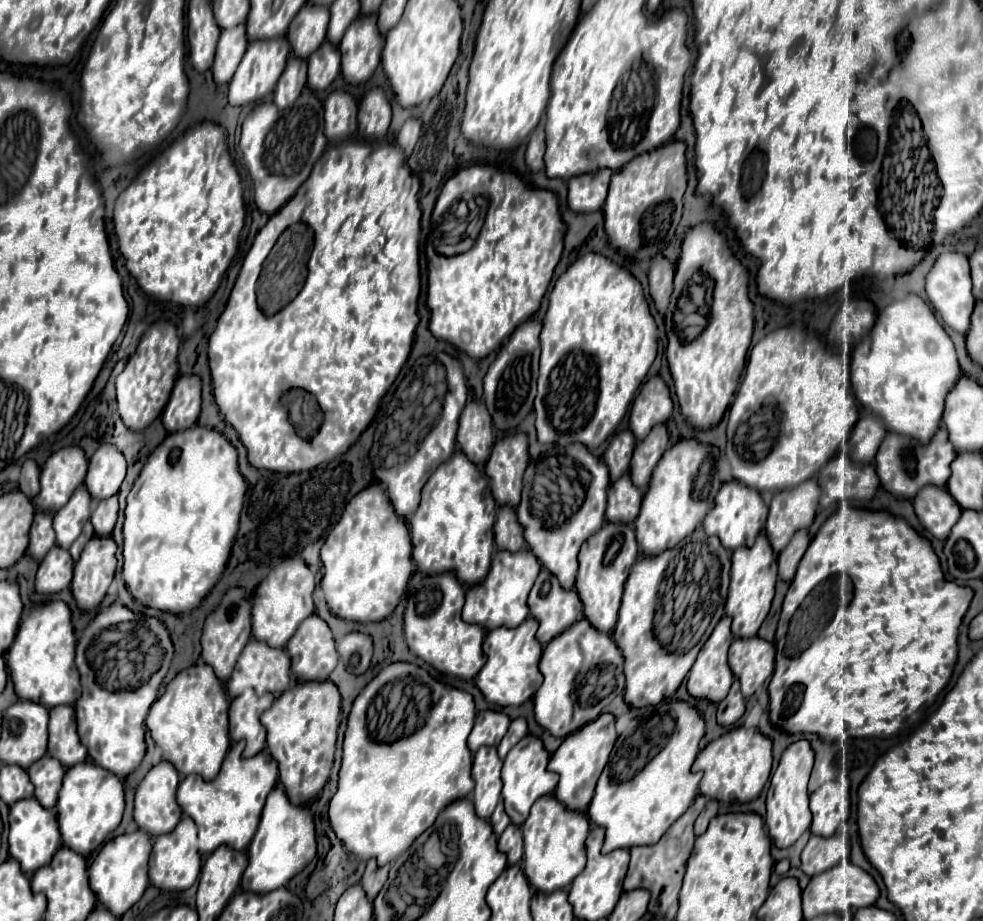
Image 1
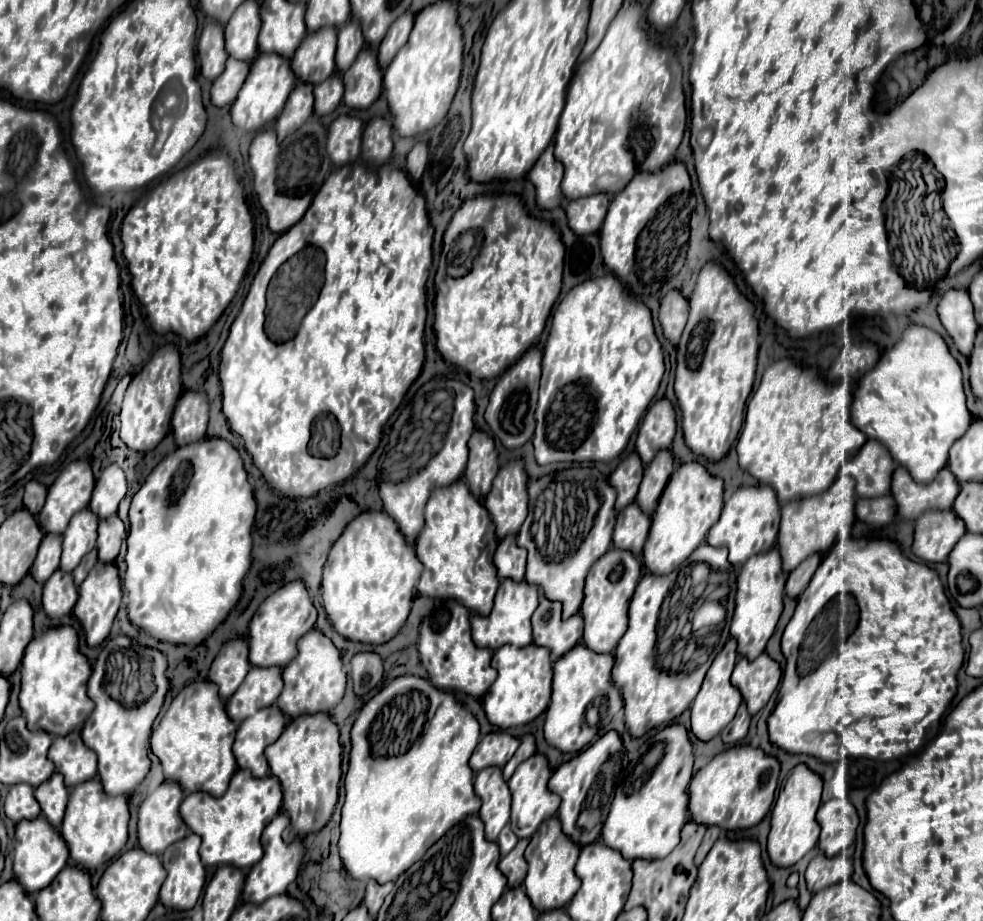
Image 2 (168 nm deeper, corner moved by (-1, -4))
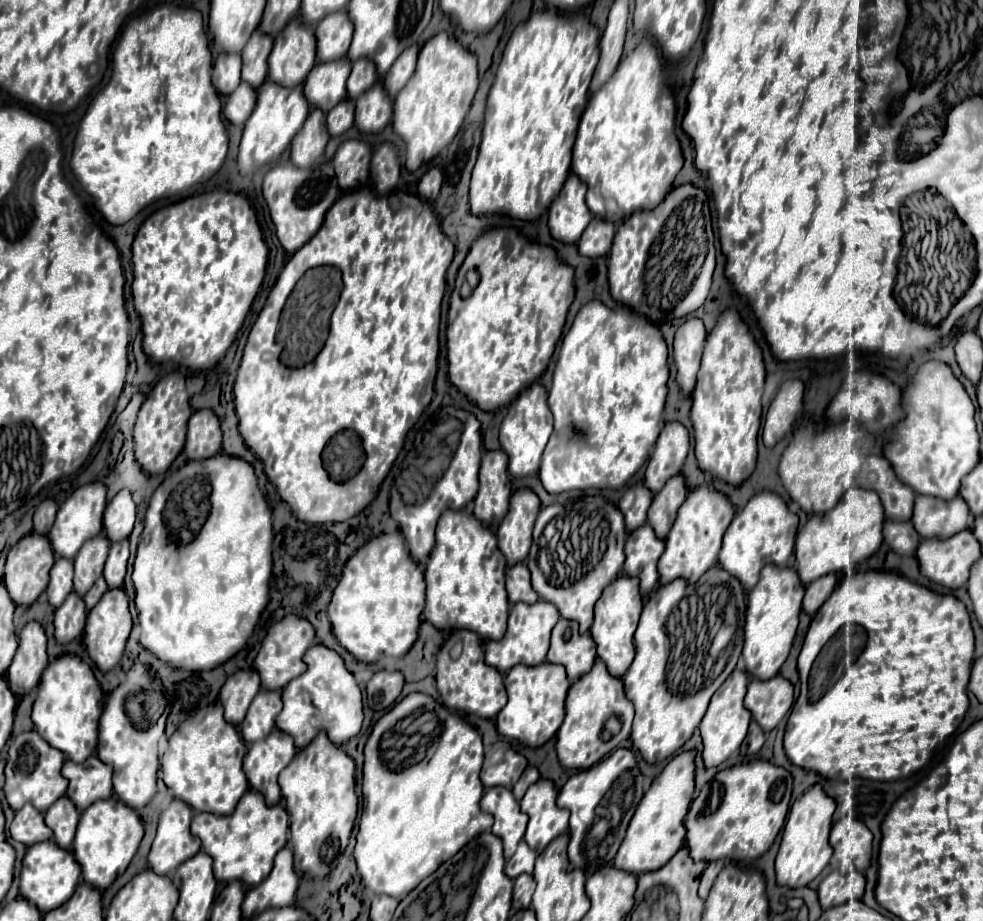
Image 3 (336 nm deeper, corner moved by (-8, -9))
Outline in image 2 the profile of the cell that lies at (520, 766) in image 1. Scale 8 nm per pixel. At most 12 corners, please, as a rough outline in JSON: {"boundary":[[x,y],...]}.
{"boundary":[[536,753],[514,771],[510,827],[530,839],[556,815],[550,765]]}

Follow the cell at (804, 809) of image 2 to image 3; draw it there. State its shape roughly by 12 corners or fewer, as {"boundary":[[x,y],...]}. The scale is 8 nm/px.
{"boundary":[[819,784],[787,814],[777,884],[807,886],[829,864],[835,800]]}

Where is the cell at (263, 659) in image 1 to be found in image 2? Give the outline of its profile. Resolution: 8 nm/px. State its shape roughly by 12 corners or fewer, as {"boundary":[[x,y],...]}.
{"boundary":[[252,667],[226,701],[242,723],[282,693],[282,669]]}

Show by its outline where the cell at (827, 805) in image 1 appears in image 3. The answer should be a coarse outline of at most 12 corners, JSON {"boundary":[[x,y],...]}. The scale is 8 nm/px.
{"boundary":[[853,816],[839,818],[829,842],[835,860],[869,866],[873,834]]}

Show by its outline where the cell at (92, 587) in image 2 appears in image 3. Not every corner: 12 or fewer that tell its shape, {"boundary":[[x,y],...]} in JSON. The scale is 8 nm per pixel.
{"boundary":[[123,588],[87,614],[83,640],[103,672],[117,666],[133,622]]}

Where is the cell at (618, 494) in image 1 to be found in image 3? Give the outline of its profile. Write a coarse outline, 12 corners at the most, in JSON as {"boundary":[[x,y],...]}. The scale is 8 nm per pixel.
{"boundary":[[649,524],[627,538],[625,572],[643,592],[659,580],[665,542]]}

